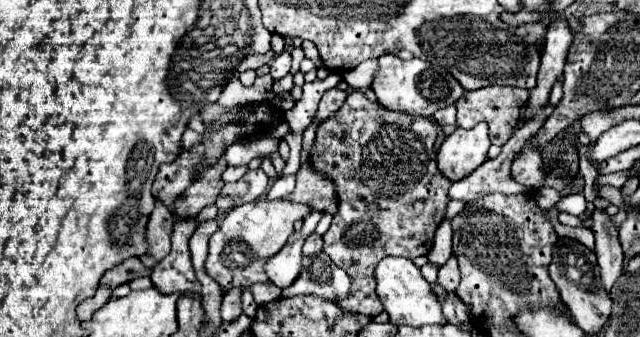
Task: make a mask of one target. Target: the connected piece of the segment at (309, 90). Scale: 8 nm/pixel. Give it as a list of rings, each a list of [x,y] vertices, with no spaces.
[[[330,73],[324,80],[316,79],[313,82],[304,83],[302,87],[302,99],[296,101],[296,105],[284,113],[286,121],[290,123],[292,127],[292,133],[304,133],[304,129],[312,123],[315,113],[318,109],[319,101],[325,91],[335,88],[342,80],[342,77],[334,73]]]

